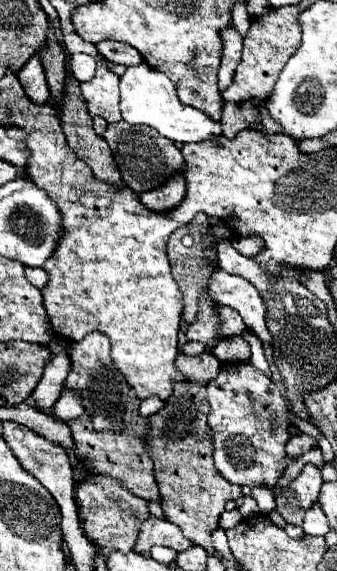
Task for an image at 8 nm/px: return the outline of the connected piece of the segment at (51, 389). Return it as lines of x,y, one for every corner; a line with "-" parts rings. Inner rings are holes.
53,339
47,347
51,347
55,355
51,355
51,363
47,363
43,379
39,381
39,387
35,387
31,395
39,411
47,411
55,405
71,369
71,359
67,359
67,347
69,347
67,339

